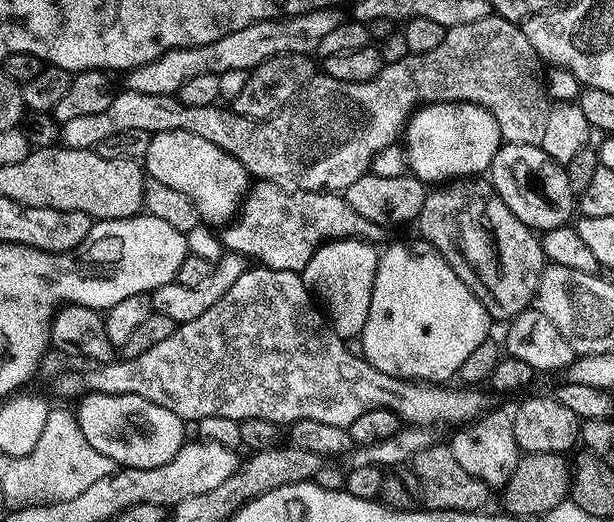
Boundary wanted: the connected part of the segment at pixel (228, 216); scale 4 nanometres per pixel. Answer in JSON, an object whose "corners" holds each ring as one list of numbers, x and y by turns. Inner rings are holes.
{"corners":[[192,131,153,134,144,158,144,169,152,179,172,187,172,191,180,191,180,195,186,195,192,207,196,207,199,218,205,224,207,221,217,227,225,226,238,216,252,184,251,174,247,173,240,159,216,147,216,143,208,143,208,139,192,135]]}

